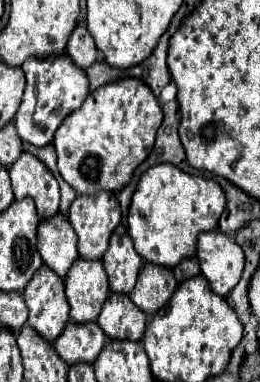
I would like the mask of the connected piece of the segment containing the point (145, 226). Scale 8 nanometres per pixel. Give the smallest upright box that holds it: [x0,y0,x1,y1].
[127,163,225,269]

